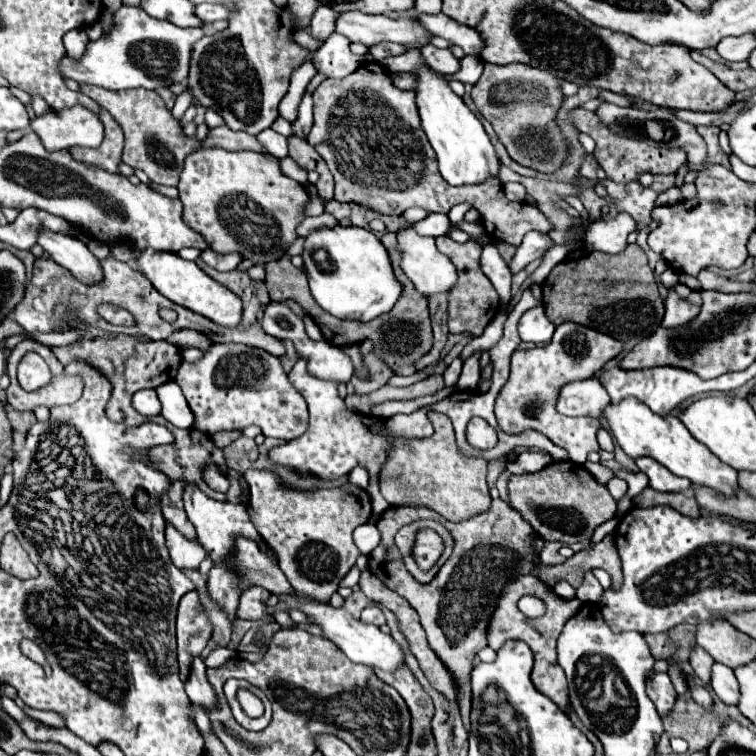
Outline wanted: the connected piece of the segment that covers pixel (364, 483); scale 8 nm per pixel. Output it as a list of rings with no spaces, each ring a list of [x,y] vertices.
[[[354,468],[352,472],[350,472],[350,482],[354,482],[356,486],[360,486],[360,488],[368,488],[368,470],[366,468]]]

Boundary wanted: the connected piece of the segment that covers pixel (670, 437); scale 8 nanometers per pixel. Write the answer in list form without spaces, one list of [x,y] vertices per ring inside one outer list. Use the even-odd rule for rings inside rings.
[[[624,398],[618,404],[608,404],[604,418],[610,424],[610,430],[618,442],[618,446],[630,456],[650,456],[662,466],[666,466],[672,474],[688,478],[692,484],[710,486],[726,496],[734,494],[734,486],[738,486],[738,472],[724,462],[720,462],[702,442],[698,442],[688,428],[676,416],[658,416],[646,404],[636,398]]]

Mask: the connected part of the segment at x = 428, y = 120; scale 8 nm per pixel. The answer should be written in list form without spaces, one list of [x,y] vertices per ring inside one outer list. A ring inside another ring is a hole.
[[[422,66],[412,74],[416,76],[414,92],[422,128],[438,156],[442,178],[452,186],[464,186],[484,182],[490,176],[498,176],[500,162],[496,158],[488,134],[484,132],[482,122],[474,116],[474,112],[470,112],[470,108],[462,102],[462,98],[452,92],[448,80],[442,74],[430,70],[428,66]]]

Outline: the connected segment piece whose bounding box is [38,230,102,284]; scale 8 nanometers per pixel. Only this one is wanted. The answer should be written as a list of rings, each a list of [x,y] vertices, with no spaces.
[[[40,230],[38,232],[38,244],[44,248],[44,252],[50,254],[54,262],[64,266],[84,284],[94,284],[102,280],[102,268],[98,258],[92,256],[92,252],[86,248],[84,242],[78,238],[66,238],[66,234],[54,234],[52,230]]]

